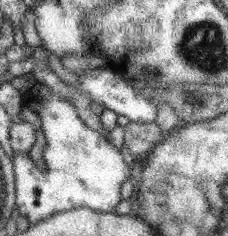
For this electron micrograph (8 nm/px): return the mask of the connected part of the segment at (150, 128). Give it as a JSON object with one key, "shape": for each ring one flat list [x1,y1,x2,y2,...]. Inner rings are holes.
{"shape":[[130,121,123,128,125,132,124,142,128,146,128,152,135,160,145,158,157,145,157,141,161,140,161,136,165,134,165,131,155,122]]}

